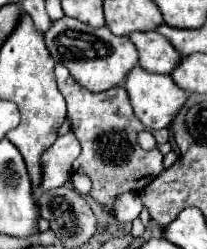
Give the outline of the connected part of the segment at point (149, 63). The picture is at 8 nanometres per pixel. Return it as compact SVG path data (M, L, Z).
M157 31L131 33L129 39L139 51L139 65L149 73L169 75L181 63L177 49Z

